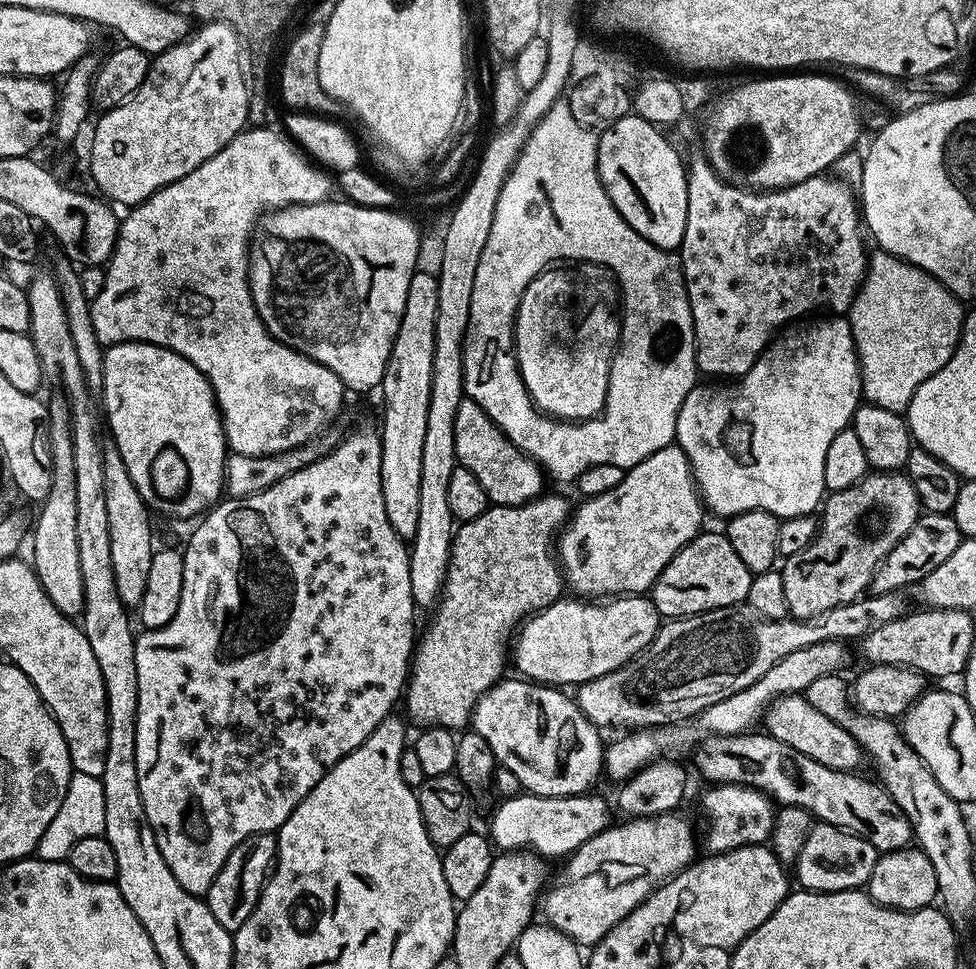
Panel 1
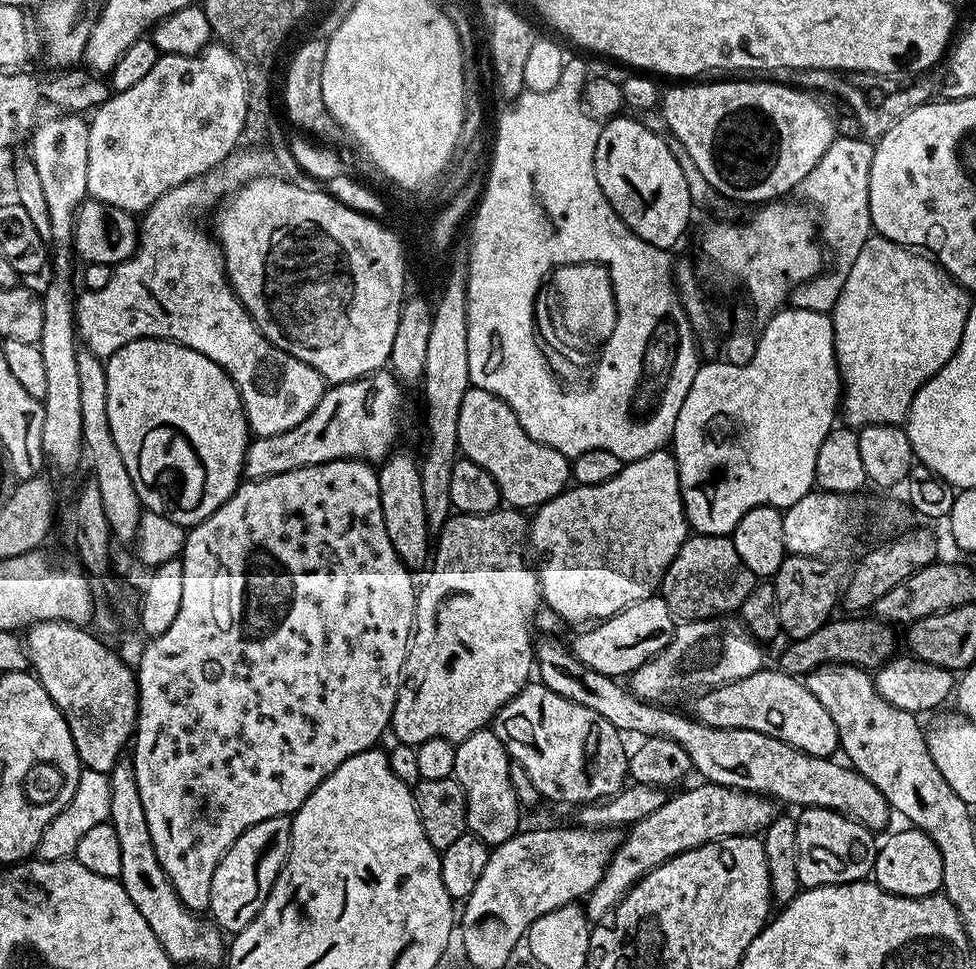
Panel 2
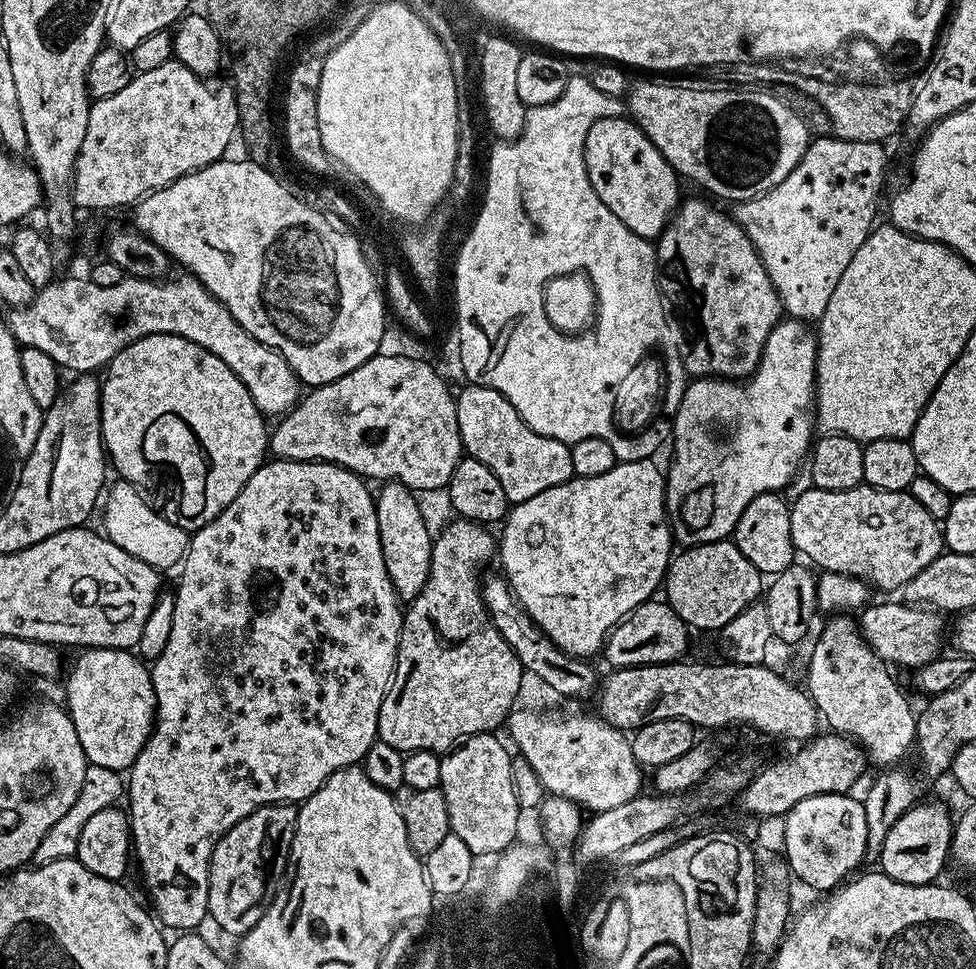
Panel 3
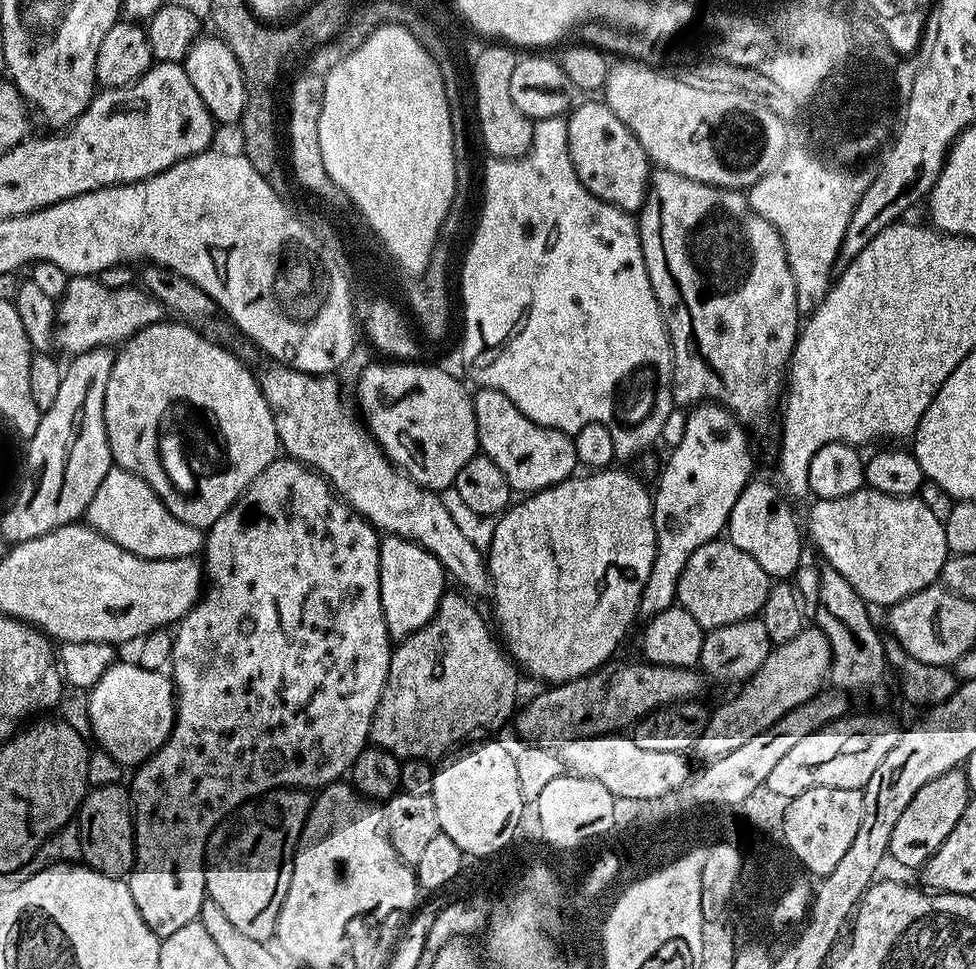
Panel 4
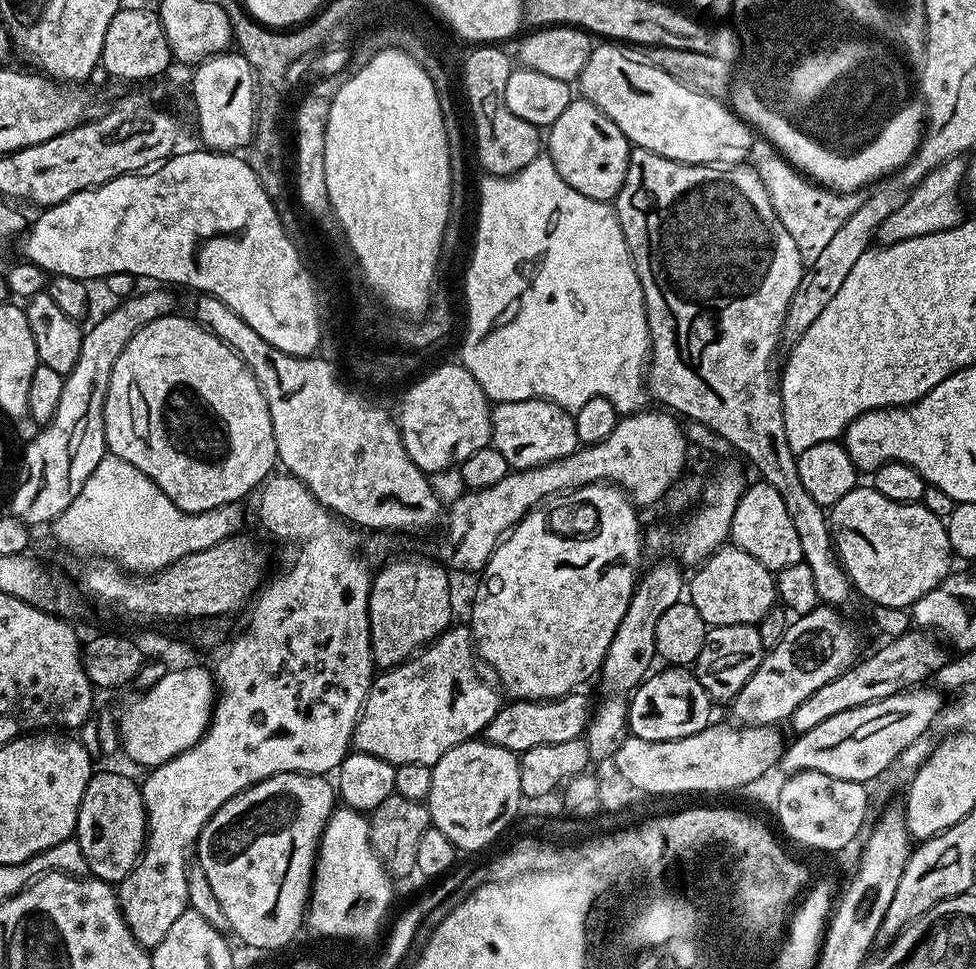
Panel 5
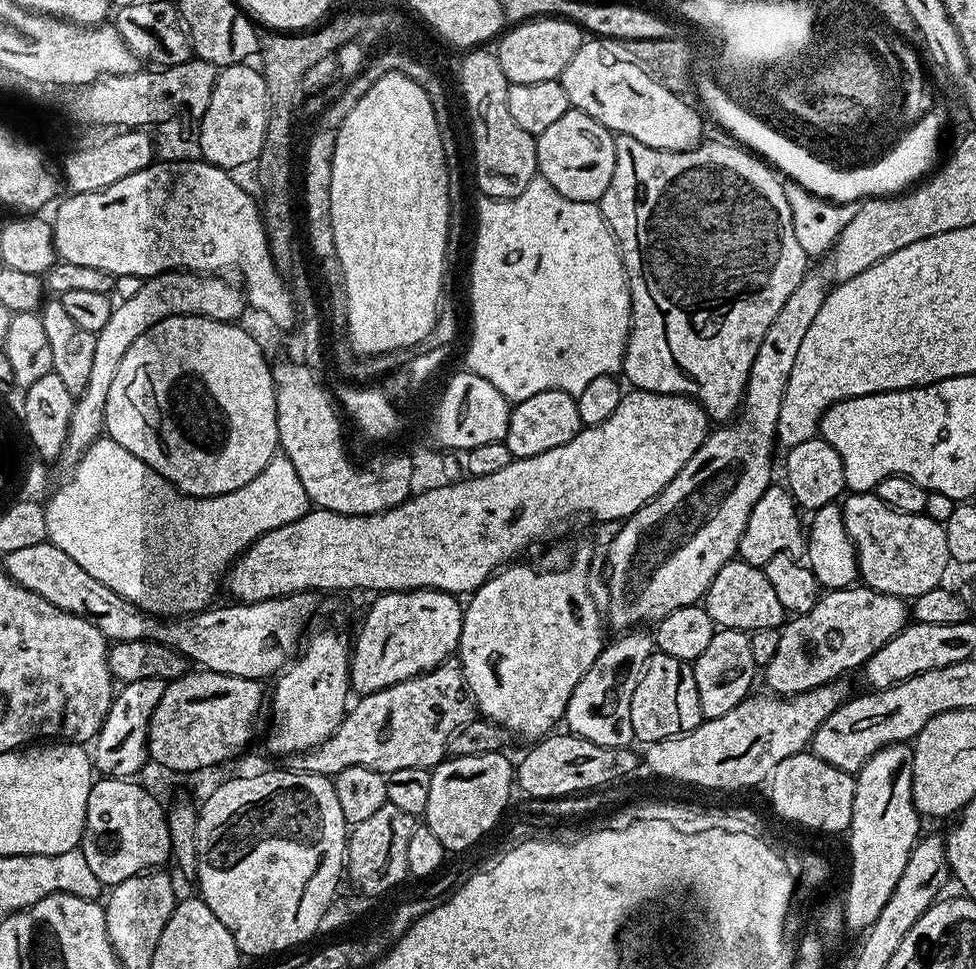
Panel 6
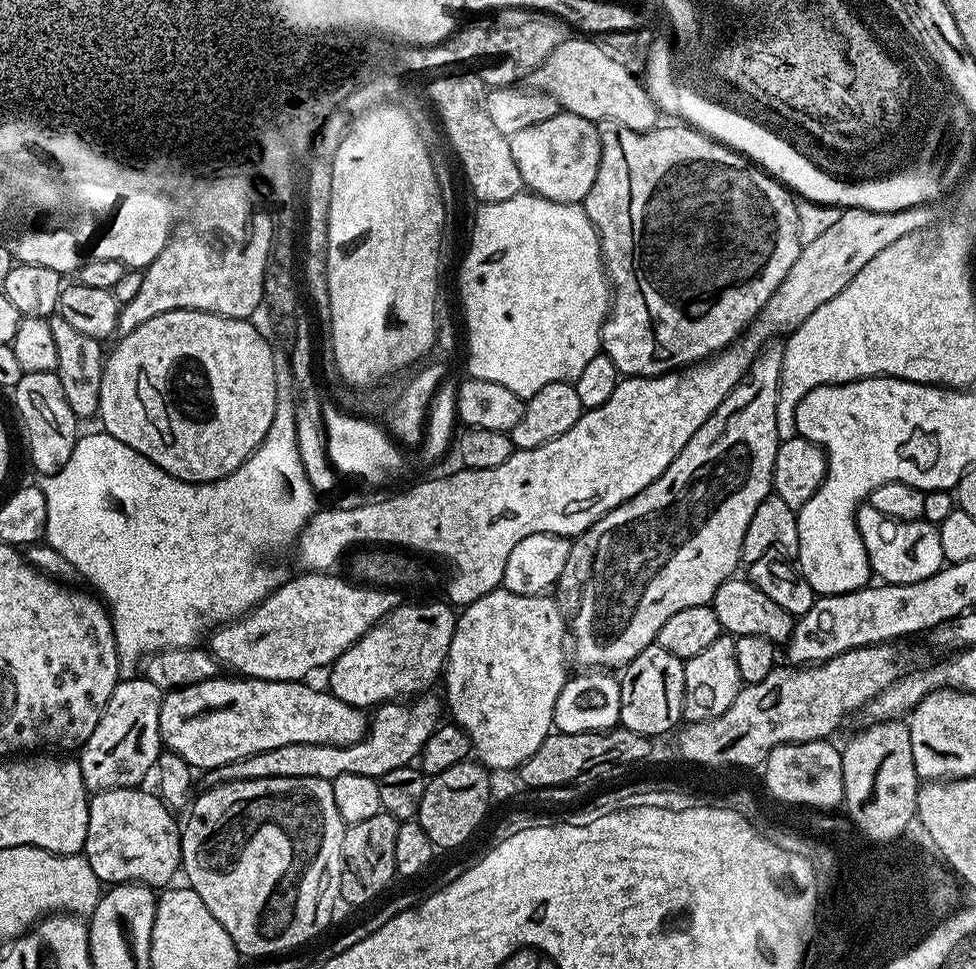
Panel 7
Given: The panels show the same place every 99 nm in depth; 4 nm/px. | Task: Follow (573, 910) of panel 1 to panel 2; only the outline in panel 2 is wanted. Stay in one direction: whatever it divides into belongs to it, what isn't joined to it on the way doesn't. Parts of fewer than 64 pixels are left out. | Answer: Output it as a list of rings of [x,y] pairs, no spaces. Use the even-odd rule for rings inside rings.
[[[700,782],[697,788],[688,788],[677,796],[669,795],[668,801],[658,806],[654,814],[646,814],[642,822],[631,825],[623,833],[620,846],[612,855],[612,861],[608,864],[603,878],[586,897],[588,916],[597,921],[608,915],[616,903],[651,868],[665,864],[667,860],[686,850],[694,850],[724,836],[750,836],[763,833],[777,814],[777,805],[769,797],[741,792],[739,788],[727,788],[721,784]]]

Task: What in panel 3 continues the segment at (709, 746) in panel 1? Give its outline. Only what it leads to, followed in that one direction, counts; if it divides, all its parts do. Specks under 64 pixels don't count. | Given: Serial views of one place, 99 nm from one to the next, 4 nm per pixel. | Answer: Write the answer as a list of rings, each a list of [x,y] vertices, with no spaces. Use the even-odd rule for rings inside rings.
[[[503,575],[484,576],[480,585],[480,593],[484,598],[484,605],[488,607],[488,616],[494,622],[494,626],[502,638],[514,650],[518,662],[524,668],[529,677],[537,676],[546,687],[560,696],[588,696],[597,691],[598,676],[591,668],[587,659],[572,656],[566,650],[562,650],[553,642],[545,632],[532,620],[532,615],[524,607],[516,603],[512,594],[512,587]]]

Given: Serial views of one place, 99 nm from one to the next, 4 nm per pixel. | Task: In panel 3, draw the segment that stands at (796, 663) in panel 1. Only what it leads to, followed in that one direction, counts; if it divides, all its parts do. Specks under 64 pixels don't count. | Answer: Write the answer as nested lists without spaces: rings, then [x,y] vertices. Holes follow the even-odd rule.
[[[873,603],[859,613],[858,623],[868,645],[883,658],[885,664],[897,669],[900,667],[915,670],[941,655],[943,648],[940,647],[946,644],[945,617],[927,606],[899,603]]]

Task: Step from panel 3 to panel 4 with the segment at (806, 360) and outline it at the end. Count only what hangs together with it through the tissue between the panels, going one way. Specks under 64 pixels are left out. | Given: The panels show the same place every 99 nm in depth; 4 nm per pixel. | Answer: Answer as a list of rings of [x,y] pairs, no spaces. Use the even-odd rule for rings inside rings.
[[[707,402],[695,405],[689,412],[692,413],[684,420],[684,433],[676,449],[669,454],[656,488],[654,484],[652,517],[656,554],[639,602],[638,614],[644,618],[657,616],[677,603],[678,578],[682,578],[690,554],[727,529],[730,510],[734,510],[738,494],[742,494],[754,476],[749,433],[733,412],[720,404]]]

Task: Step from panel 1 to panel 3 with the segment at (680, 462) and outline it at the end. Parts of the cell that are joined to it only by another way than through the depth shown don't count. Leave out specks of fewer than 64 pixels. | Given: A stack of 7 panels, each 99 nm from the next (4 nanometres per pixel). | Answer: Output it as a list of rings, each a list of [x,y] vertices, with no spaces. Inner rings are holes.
[[[655,459],[626,460],[617,462],[606,474],[597,476],[573,475],[571,480],[562,482],[558,486],[550,486],[550,490],[542,490],[542,494],[534,494],[534,498],[526,498],[526,502],[513,504],[509,507],[507,516],[502,521],[502,527],[498,532],[498,561],[504,569],[502,575],[512,587],[512,594],[516,603],[532,615],[532,620],[542,629],[550,639],[562,650],[566,650],[572,656],[592,658],[604,647],[608,633],[616,627],[620,621],[635,610],[639,604],[644,604],[657,595],[658,589],[663,585],[665,576],[668,575],[668,566],[674,555],[674,541],[672,539],[672,527],[668,525],[668,507],[666,506],[666,476],[656,465]]]

